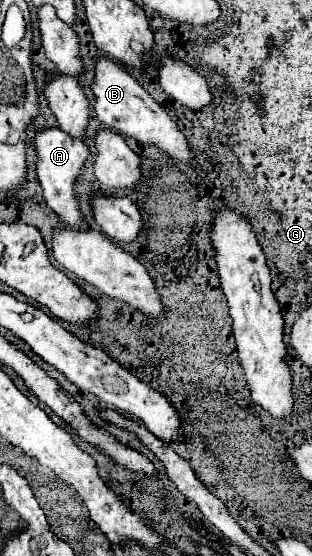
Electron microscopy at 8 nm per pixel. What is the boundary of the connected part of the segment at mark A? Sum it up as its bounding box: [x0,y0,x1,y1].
[34,127,90,229]

